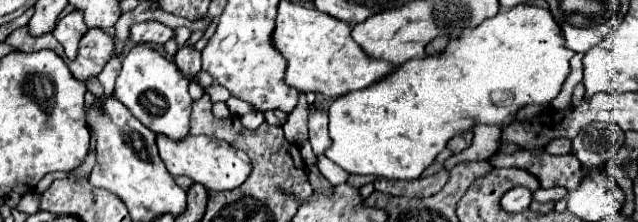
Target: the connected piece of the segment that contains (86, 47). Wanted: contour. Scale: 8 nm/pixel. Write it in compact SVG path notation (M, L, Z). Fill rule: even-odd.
M90 29L86 37L82 37L78 59L66 63L78 81L88 81L98 77L112 57L116 57L114 39L102 29Z

